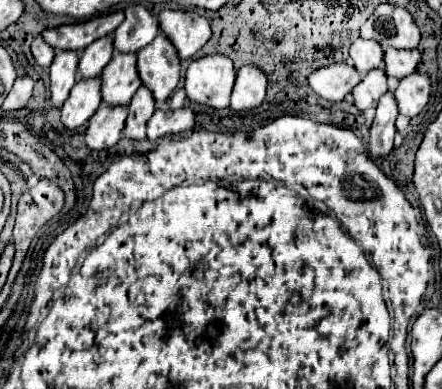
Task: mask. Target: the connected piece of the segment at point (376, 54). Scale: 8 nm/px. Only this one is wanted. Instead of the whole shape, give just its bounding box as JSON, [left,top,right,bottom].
[349,39,383,75]

